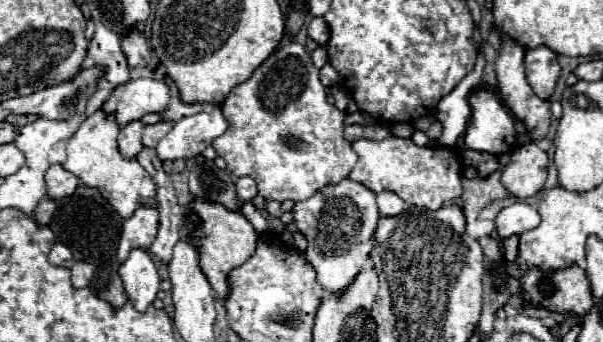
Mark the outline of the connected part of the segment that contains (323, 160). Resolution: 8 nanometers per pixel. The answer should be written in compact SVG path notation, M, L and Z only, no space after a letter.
M290 42L264 60L256 72L242 84L234 86L230 96L222 102L222 112L230 120L230 128L214 140L214 150L228 164L234 176L252 176L258 192L266 200L306 200L326 184L338 184L348 178L358 156L350 142L344 138L344 112L326 100L326 90L318 78L318 68L312 64L310 54L298 42Z

